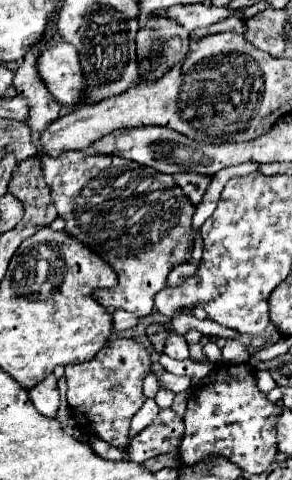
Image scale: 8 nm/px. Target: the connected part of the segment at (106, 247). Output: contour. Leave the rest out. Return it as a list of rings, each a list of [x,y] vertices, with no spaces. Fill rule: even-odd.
[[[77,150],[59,158],[41,156],[41,162],[57,212],[67,222],[65,230],[111,264],[119,276],[115,288],[95,290],[95,300],[109,312],[127,310],[137,316],[149,316],[153,298],[165,288],[171,268],[191,258],[191,218],[195,212],[191,200],[171,174],[119,156]],[[155,184],[161,184],[161,190]]]

